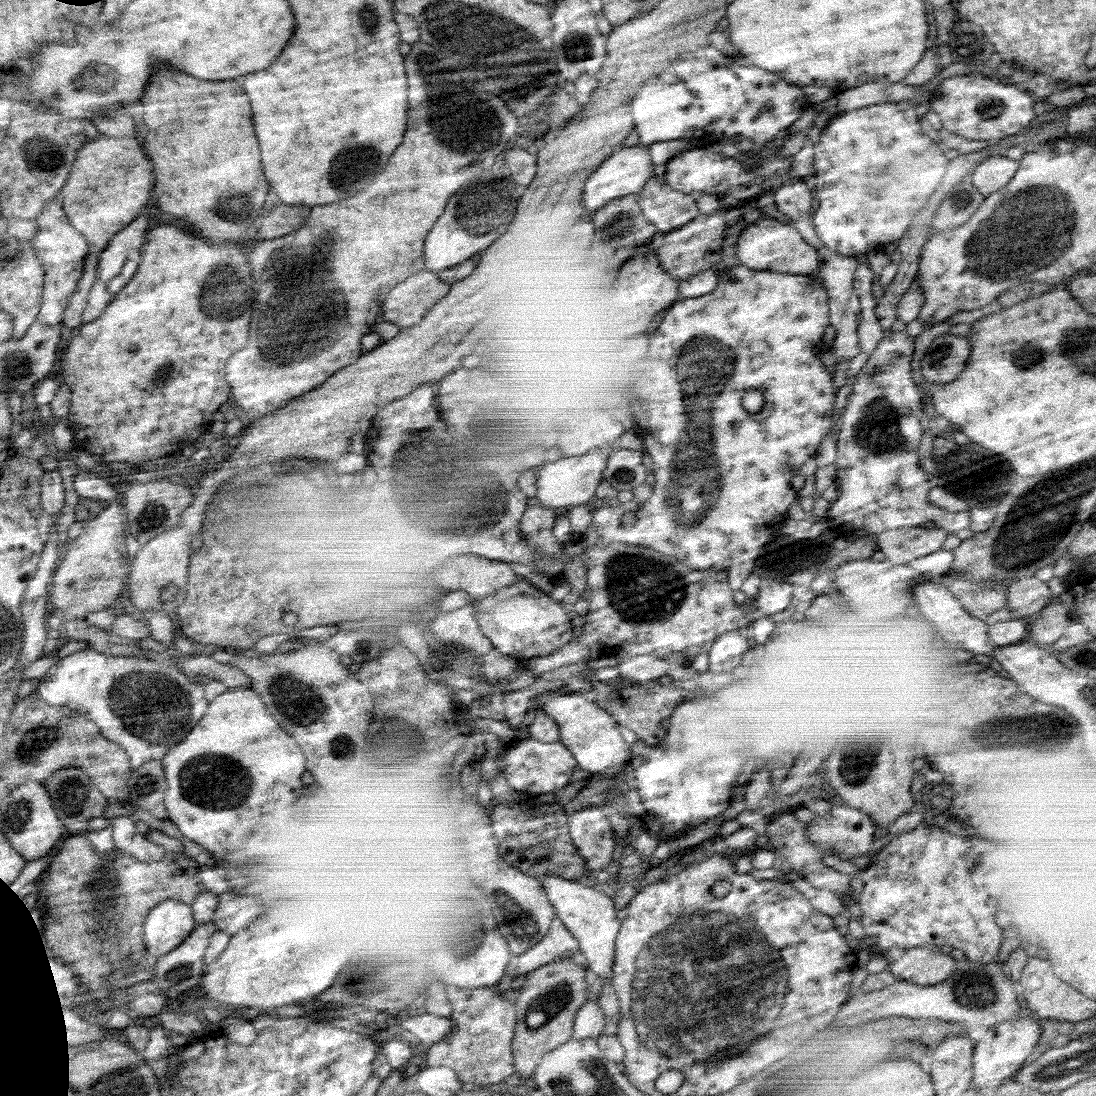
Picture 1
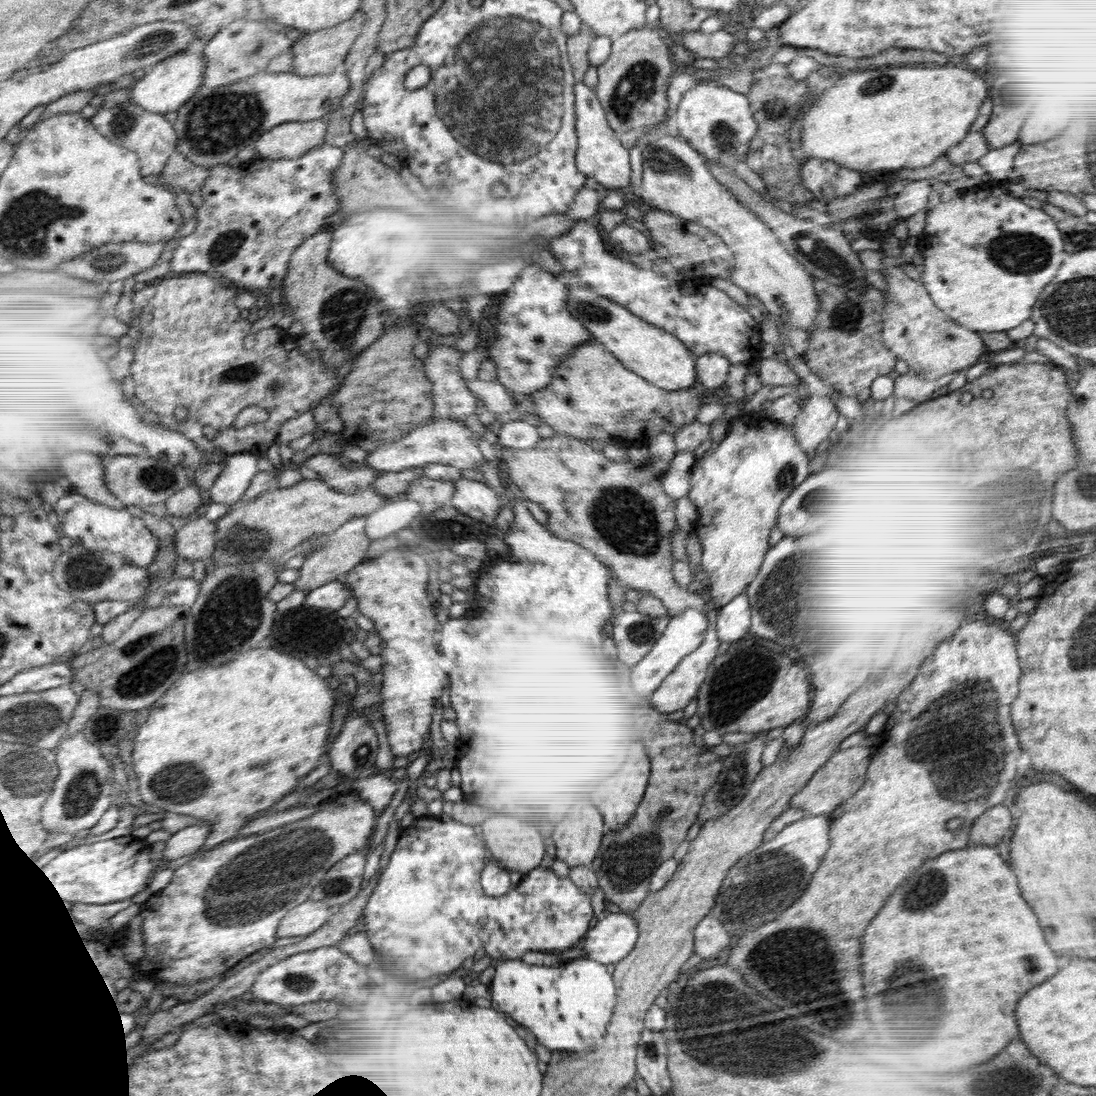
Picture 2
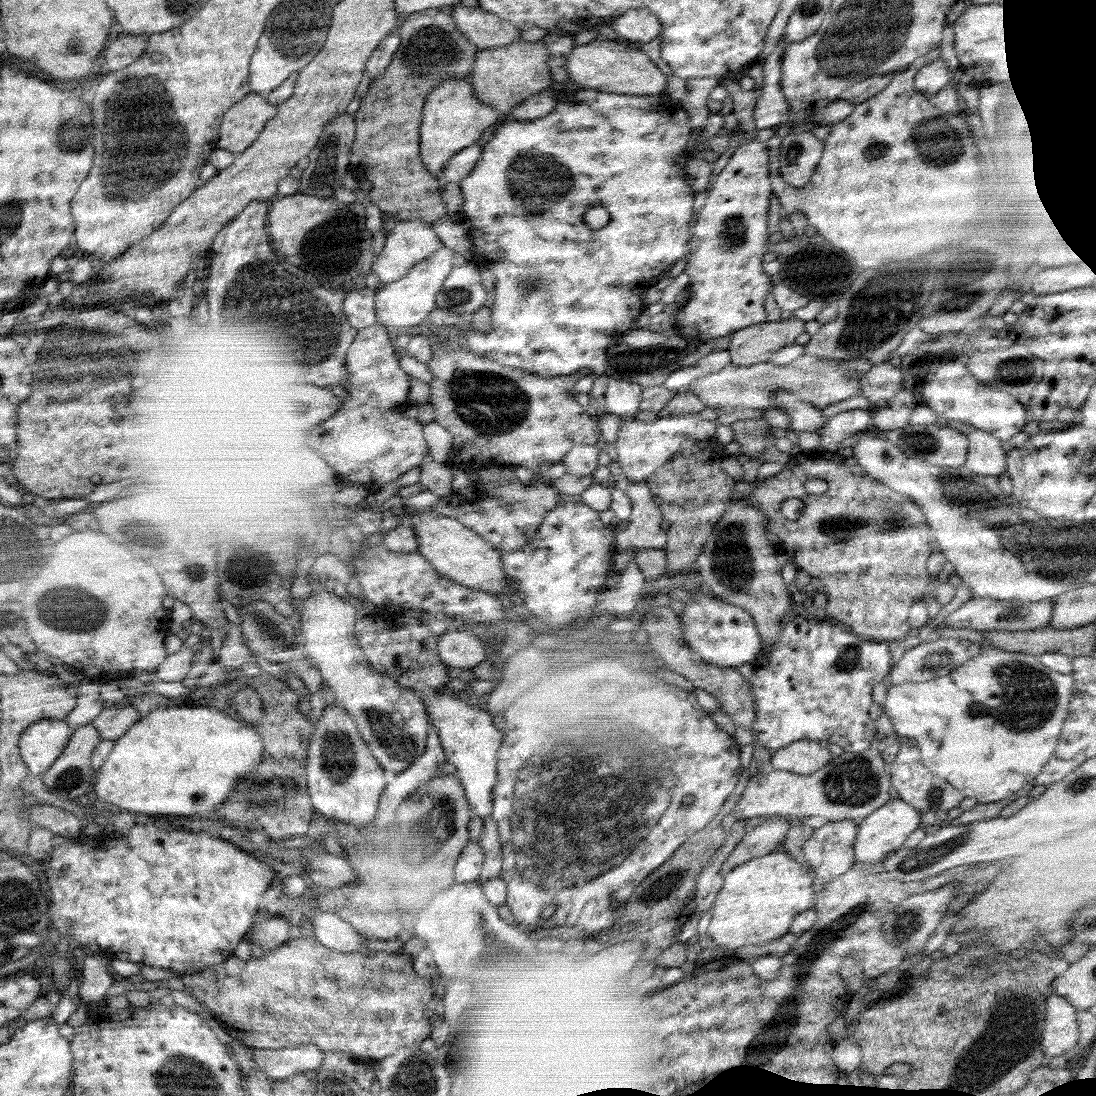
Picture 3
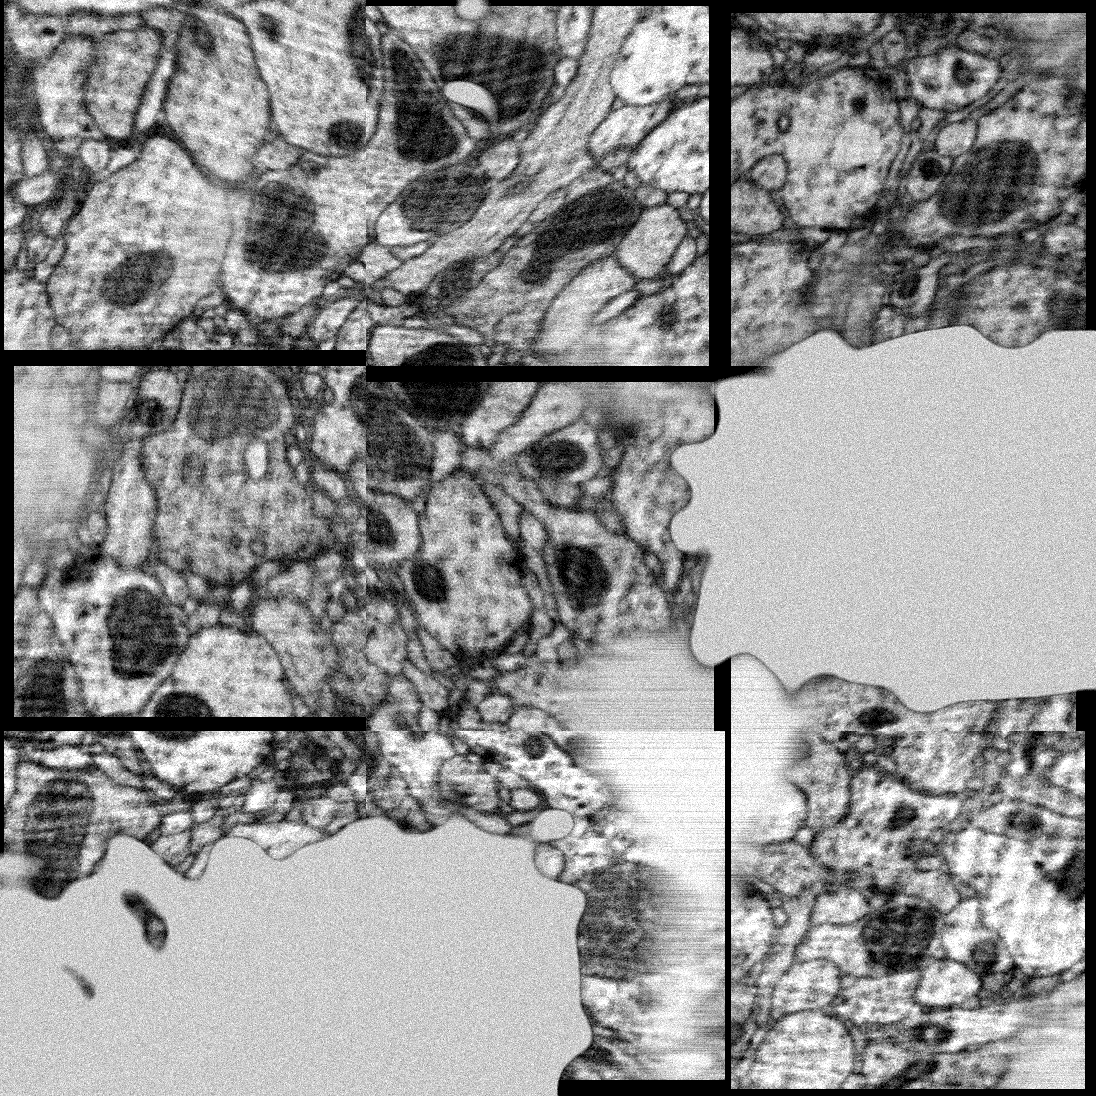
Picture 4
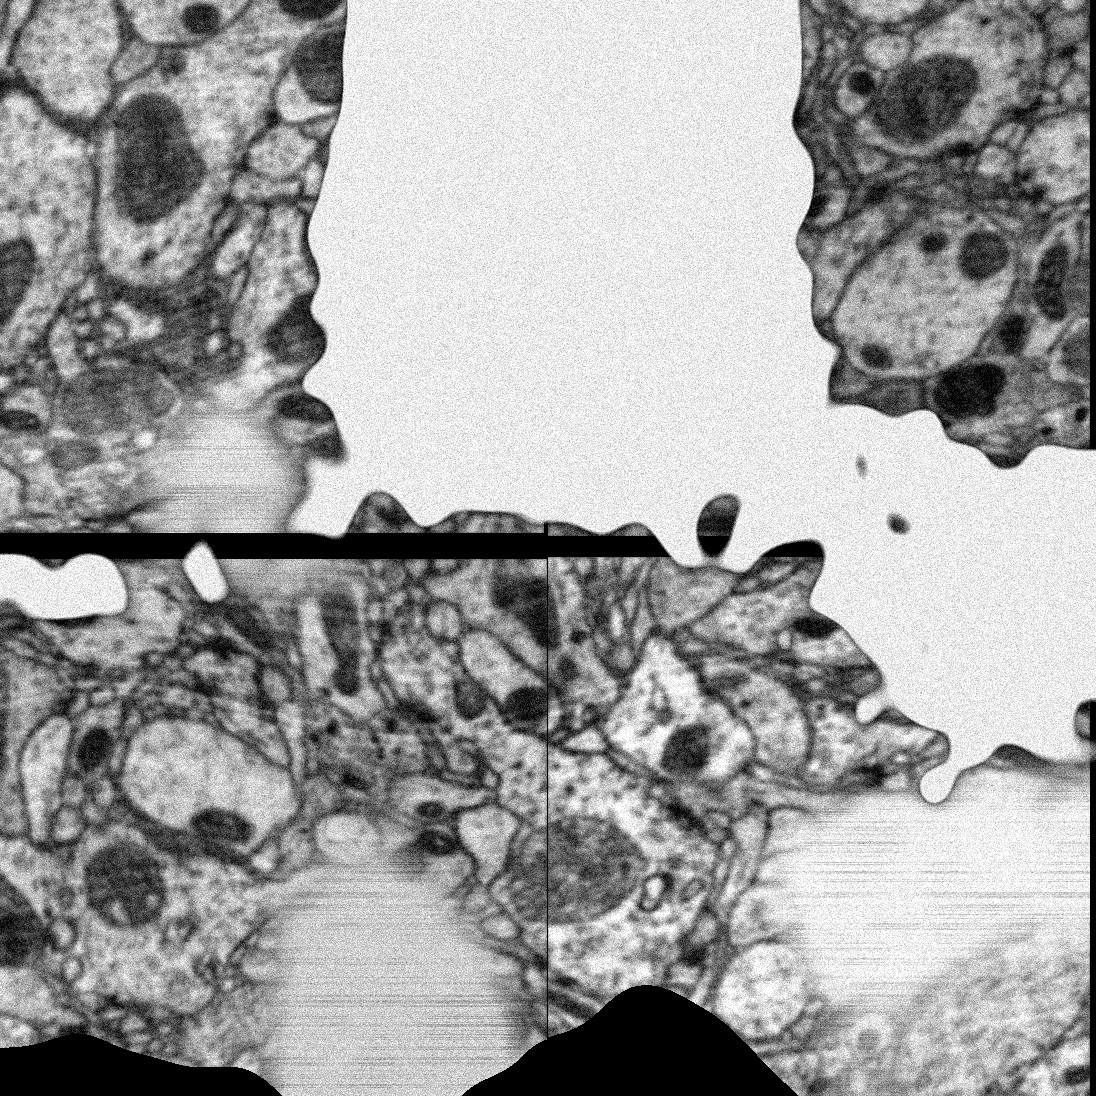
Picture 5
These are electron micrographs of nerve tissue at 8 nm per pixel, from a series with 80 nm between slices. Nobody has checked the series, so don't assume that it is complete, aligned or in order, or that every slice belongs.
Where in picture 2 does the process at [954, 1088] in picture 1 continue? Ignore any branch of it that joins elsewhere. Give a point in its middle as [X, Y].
[239, 52]

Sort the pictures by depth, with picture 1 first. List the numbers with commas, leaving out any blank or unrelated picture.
1, 3, 2, 4, 5

